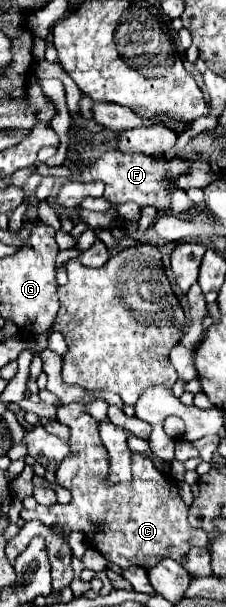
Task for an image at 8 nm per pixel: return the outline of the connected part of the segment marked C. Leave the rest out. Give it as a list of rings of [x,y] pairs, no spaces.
[[[91,393],[83,401],[73,401],[67,405],[57,407],[57,421],[65,423],[71,431],[69,443],[71,443],[71,455],[59,465],[57,469],[57,481],[71,491],[71,501],[67,505],[63,503],[53,503],[53,505],[37,505],[35,509],[23,509],[21,517],[25,521],[37,519],[45,525],[57,525],[63,531],[79,531],[85,535],[89,543],[111,563],[119,565],[121,569],[129,567],[153,567],[157,563],[157,557],[171,557],[175,561],[181,561],[181,557],[191,549],[191,547],[207,547],[209,535],[203,529],[191,527],[187,521],[189,505],[181,499],[177,491],[177,483],[173,477],[169,477],[163,471],[157,471],[153,461],[145,453],[133,453],[133,479],[127,483],[117,483],[117,485],[107,485],[107,471],[109,471],[109,457],[107,449],[101,443],[99,437],[99,421],[87,413],[87,405],[91,405]]]

